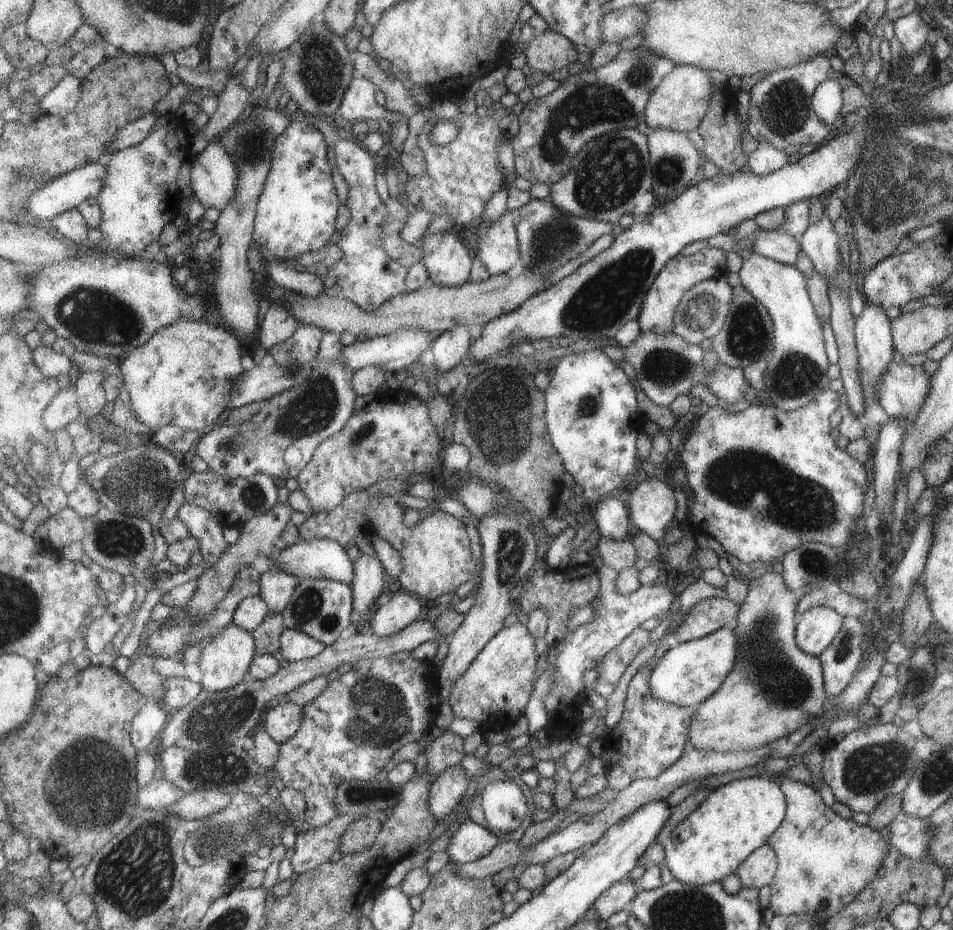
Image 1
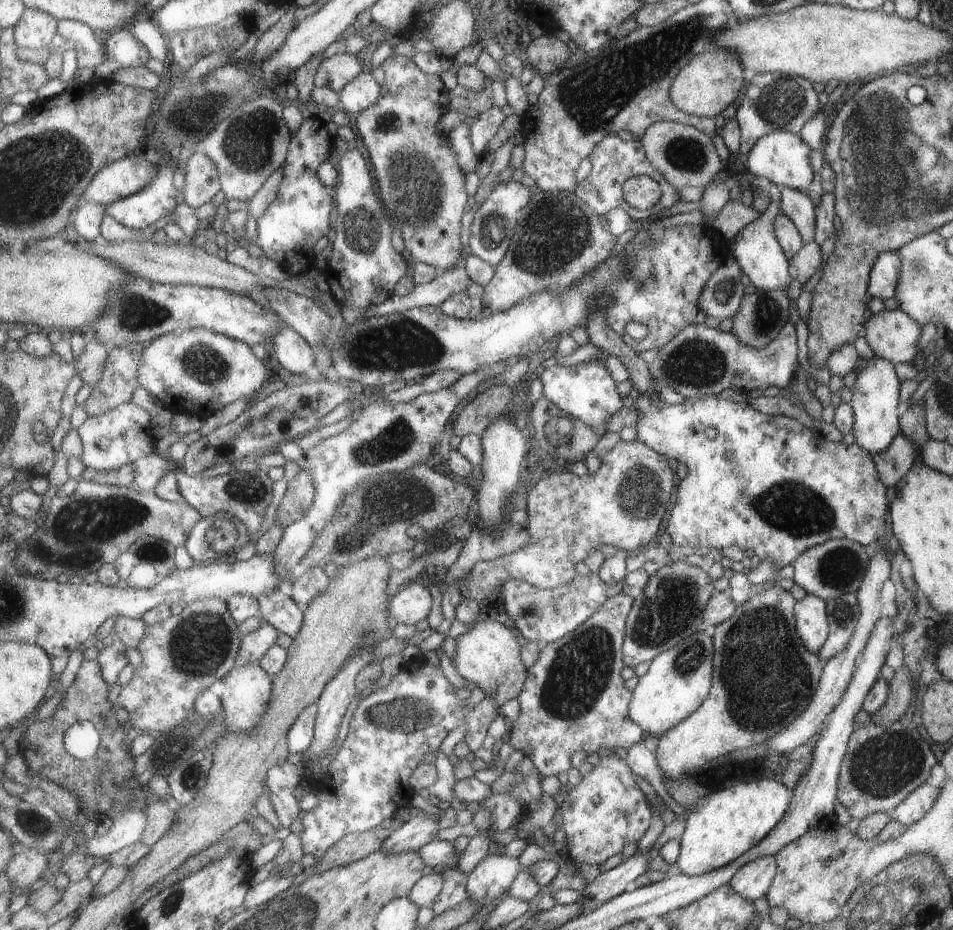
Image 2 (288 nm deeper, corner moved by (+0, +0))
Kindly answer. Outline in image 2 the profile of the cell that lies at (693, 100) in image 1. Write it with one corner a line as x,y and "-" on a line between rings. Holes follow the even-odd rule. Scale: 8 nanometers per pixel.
709,48
707,52
699,54
699,58
693,58
673,80
671,86
671,104
673,108
699,116
699,118
715,118
717,114
723,114
723,110
731,104
735,104
735,96
741,90
743,78
741,78
739,62
735,60
735,54
719,48

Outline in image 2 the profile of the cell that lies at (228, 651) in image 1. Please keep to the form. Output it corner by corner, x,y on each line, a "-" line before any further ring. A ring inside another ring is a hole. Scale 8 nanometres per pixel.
237,662
233,668
221,678
223,684
223,694
221,694
221,704
227,716
227,722
231,730
251,730
259,718
265,714
271,692
273,692
273,678
261,668
259,662

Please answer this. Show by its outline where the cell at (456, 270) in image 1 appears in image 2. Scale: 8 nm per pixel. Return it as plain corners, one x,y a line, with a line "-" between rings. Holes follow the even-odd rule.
389,56
383,64
381,70
387,76
387,82
383,84
381,98
377,104
367,108
365,112
359,114
357,118
357,130
363,138
363,142
369,148
375,174
377,174
377,188
383,194
383,202
387,208
387,214
393,222
393,226
401,228
403,242
413,256
417,264
429,264
435,266
439,272
449,272
455,270
461,264
463,256
463,242
461,242
461,218
467,212
469,196
465,190
465,180
469,176
463,174
455,160
455,150
451,150
451,142
443,138
437,132
439,120
449,114
447,110
447,90
445,84
439,76
425,74
415,66
415,58
409,56

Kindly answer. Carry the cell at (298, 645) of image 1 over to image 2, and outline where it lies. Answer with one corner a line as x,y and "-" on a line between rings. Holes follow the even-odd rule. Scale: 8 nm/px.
273,592
271,594
273,600
273,612
267,616
267,622
271,622
281,634
289,634
291,638
297,638
297,634
303,630
305,626
305,608
297,606
293,602
293,598
287,598
281,592

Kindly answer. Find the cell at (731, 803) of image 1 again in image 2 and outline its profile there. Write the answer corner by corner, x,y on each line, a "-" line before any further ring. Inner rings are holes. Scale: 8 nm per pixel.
751,780
729,784
719,792
711,792
701,798
687,818
687,826
683,832
683,846
677,860
681,874
687,876
703,876
725,866
731,866
735,858
757,846
773,826
781,820
789,806
789,798
793,790
779,780

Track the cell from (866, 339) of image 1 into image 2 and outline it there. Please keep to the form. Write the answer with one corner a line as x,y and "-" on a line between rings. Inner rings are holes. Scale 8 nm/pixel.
871,356
865,358
865,366
859,370
851,384
851,408
853,408
853,430
855,444
861,446
867,452
881,452
885,450
893,438
899,434
899,416
895,412
897,408
897,396
899,396
899,382
895,374
895,364
881,358

